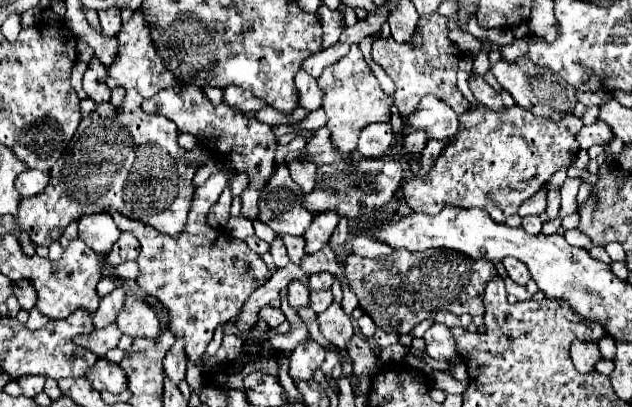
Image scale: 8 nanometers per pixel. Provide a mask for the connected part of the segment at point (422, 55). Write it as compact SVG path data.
M421 16L417 24L417 34L421 34L423 44L413 46L411 42L397 42L393 36L389 38L375 38L373 42L373 60L391 76L395 82L395 106L399 114L413 114L417 110L417 102L425 94L435 94L449 102L449 106L463 114L469 108L467 98L457 90L457 68L461 50L455 42L449 40L449 28L445 16Z

